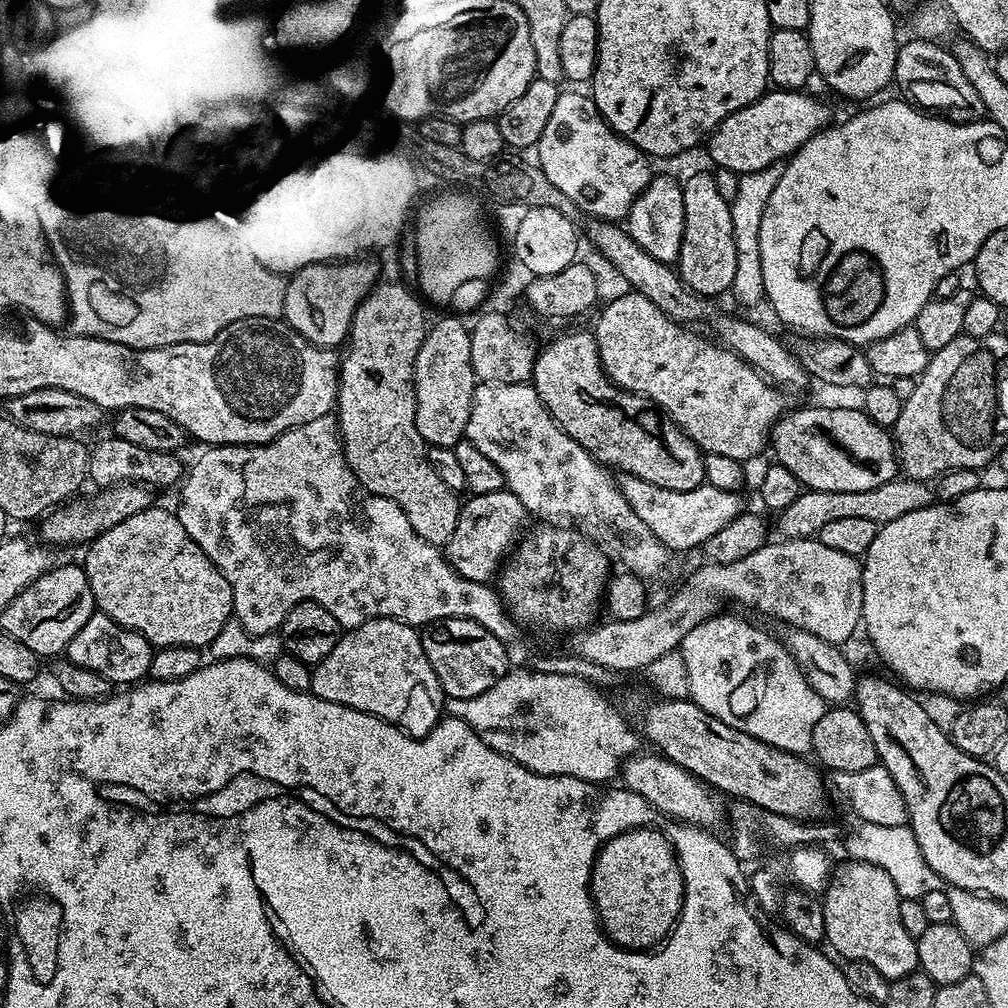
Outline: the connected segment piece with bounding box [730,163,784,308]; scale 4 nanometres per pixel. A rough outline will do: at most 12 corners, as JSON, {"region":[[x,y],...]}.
{"region":[[784,164],[740,177],[731,203],[740,304],[764,304],[758,233]]}

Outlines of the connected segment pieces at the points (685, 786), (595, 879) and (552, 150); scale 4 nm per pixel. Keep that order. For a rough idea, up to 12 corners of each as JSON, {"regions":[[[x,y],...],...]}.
{"regions":[[[662,755],[625,760],[623,787],[664,816],[716,830],[721,797]],[[655,827],[616,835],[590,890],[613,944],[671,935],[685,882]],[[565,91],[546,177],[589,217],[627,221],[649,157],[591,95]]]}

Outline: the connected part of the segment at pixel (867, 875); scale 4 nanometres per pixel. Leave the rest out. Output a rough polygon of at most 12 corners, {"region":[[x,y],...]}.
{"region":[[870,862],[835,865],[827,947],[889,982],[917,971],[902,897]]}

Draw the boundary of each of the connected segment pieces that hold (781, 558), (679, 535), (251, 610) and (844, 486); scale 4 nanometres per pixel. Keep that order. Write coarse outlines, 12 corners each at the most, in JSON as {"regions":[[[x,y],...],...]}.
{"regions":[[[818,538],[703,563],[644,617],[682,630],[728,599],[837,646],[861,561]],[[619,477],[630,510],[673,553],[699,549],[745,511],[708,483],[666,490]],[[335,415],[208,446],[174,508],[276,632],[298,602],[341,629],[466,618],[462,578],[362,486]],[[859,407],[776,421],[775,463],[808,490],[897,479],[894,436]]]}

